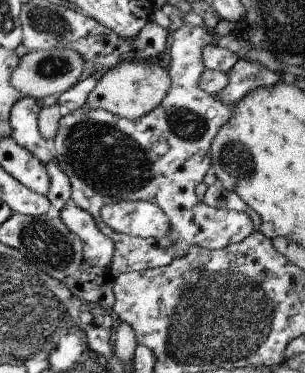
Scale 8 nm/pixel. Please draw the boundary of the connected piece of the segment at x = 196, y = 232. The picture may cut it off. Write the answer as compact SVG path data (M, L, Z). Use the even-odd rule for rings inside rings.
M176 23L170 32L172 44L170 51L164 56L164 62L173 80L173 86L165 100L152 112L128 120L103 109L89 109L85 106L76 111L64 111L56 137L51 141L57 166L68 176L71 201L88 211L96 220L99 229L114 242L116 252L109 270L114 278L123 273L168 266L174 258L188 254L192 246L202 246L208 250L226 248L228 245L245 240L257 227L253 219L240 210L222 212L224 207L210 207L205 201L200 202L196 197L194 188L204 180L204 176L210 170L210 164L213 164L213 160L210 160L210 144L213 144L218 132L228 124L234 108L226 106L226 102L220 102L218 96L206 94L206 91L198 86L201 74L206 69L202 52L206 46L217 42L216 36L212 36L204 26L195 27L180 23ZM124 200L134 200L134 202L148 200L157 204L167 216L164 234L138 236L124 231L118 232L104 223L102 210Z

